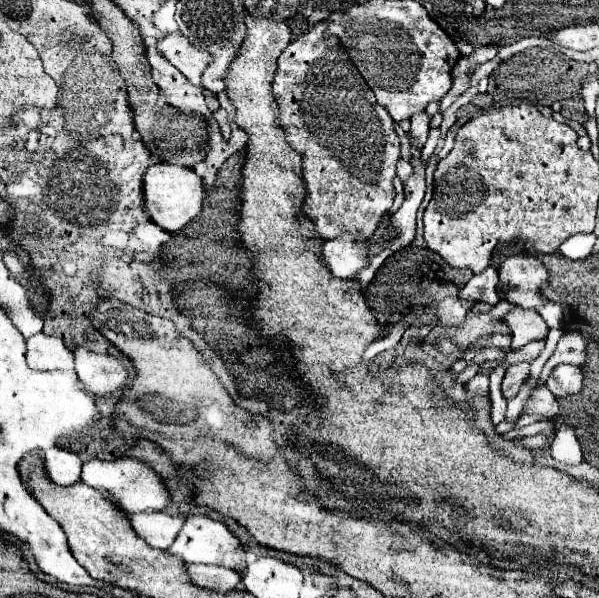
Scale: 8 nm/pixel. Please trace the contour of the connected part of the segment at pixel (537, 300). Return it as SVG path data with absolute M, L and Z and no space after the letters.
M526 253L512 255L512 257L504 259L500 263L500 267L498 267L498 291L500 291L502 299L506 299L512 305L524 307L524 309L536 309L544 317L544 321L548 323L549 333L546 338L546 346L541 354L531 363L530 375L534 378L540 376L544 364L556 349L558 339L564 335L564 329L562 329L562 307L552 305L542 295L542 287L548 283L548 277L550 277L548 269L538 259L534 259L534 257L526 255Z

